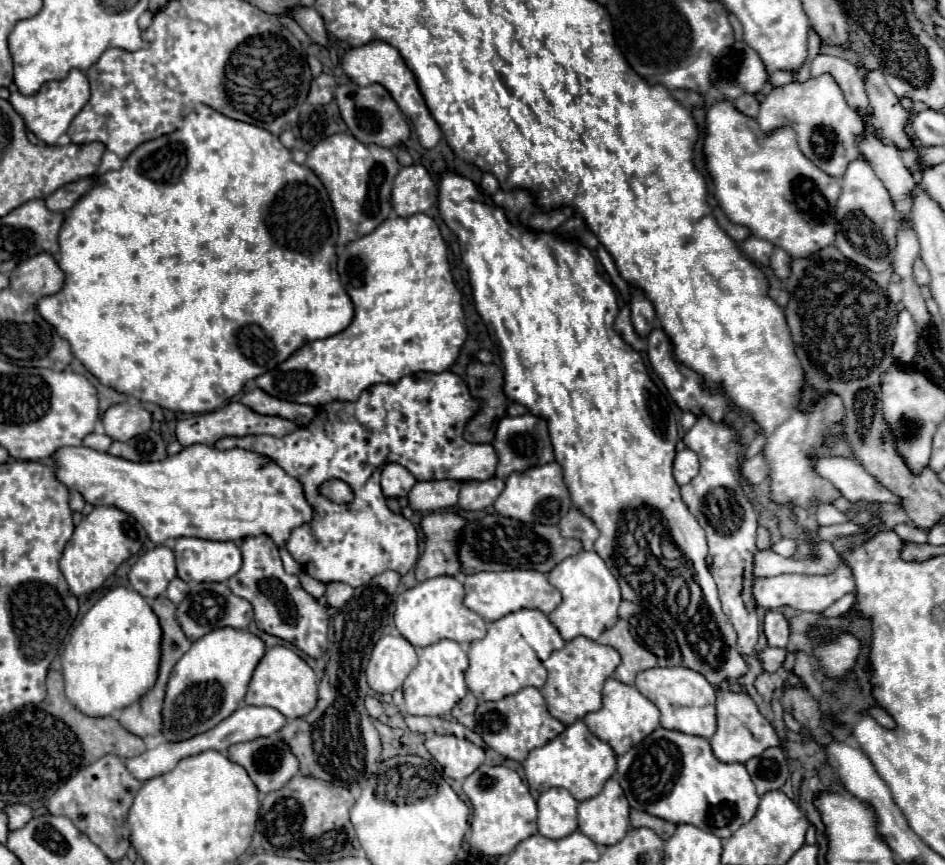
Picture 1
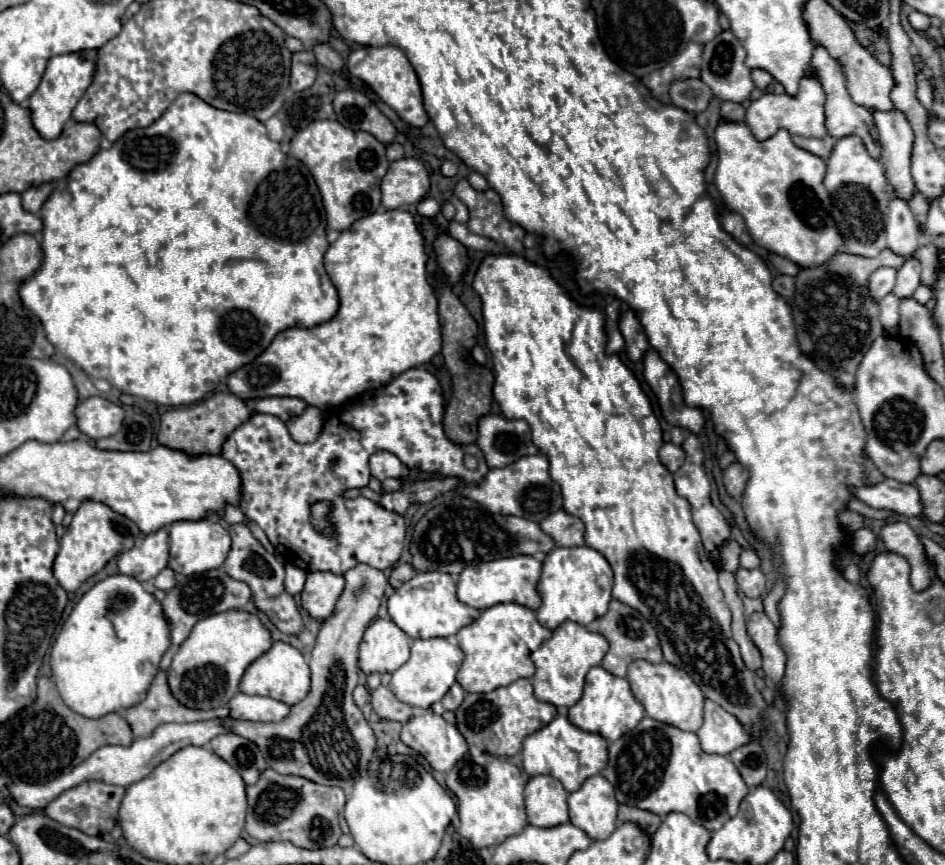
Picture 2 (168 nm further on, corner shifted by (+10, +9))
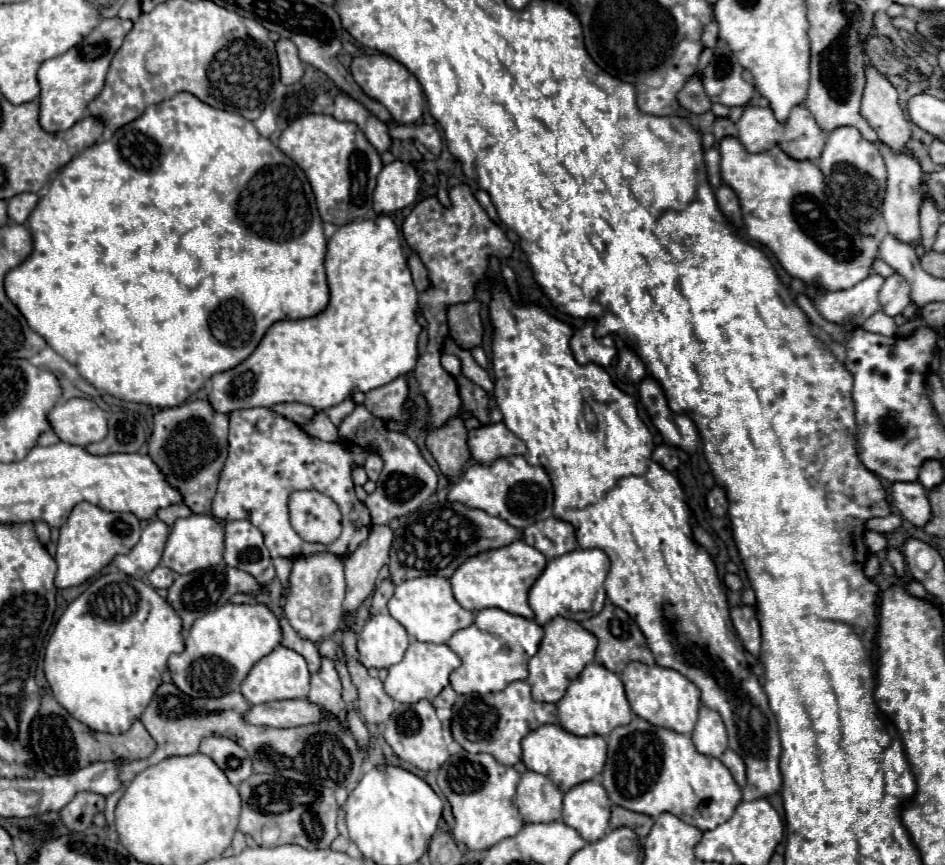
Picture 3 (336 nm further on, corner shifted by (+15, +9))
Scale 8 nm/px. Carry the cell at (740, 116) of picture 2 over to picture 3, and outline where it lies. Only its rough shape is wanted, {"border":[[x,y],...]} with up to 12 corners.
{"border":[[716,119],[712,133],[716,143],[736,137],[736,125],[730,119]]}

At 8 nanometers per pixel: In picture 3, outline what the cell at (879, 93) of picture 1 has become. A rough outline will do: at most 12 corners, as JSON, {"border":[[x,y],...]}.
{"border":[[880,145],[888,167],[886,231],[914,247],[922,169],[910,153]]}

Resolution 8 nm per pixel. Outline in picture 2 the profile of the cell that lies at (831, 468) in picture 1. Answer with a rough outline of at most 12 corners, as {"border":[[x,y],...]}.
{"border":[[893,479],[849,487],[873,509],[921,515],[917,487]]}

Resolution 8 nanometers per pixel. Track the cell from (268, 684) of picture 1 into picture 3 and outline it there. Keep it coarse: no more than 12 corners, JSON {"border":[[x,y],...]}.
{"border":[[280,645],[252,667],[240,691],[252,705],[302,699],[310,671]]}

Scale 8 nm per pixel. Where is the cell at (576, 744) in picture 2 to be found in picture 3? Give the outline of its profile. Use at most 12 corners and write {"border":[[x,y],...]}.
{"border":[[558,723],[522,741],[522,761],[566,793],[598,779],[602,737],[576,737]]}

